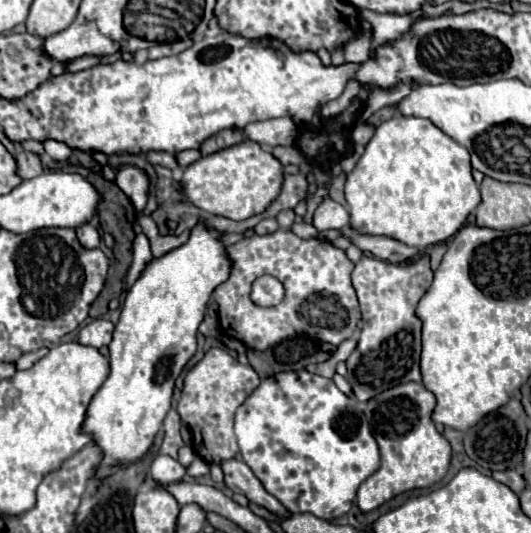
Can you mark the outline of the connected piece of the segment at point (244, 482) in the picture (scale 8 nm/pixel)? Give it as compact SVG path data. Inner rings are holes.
M234 457L234 459L224 459L220 463L222 471L224 471L224 483L234 491L234 493L242 493L248 497L248 501L256 503L256 505L262 505L266 507L268 511L280 515L280 517L286 517L288 511L278 503L278 499L274 499L264 487L262 483L254 477L254 473L250 471L250 467Z

